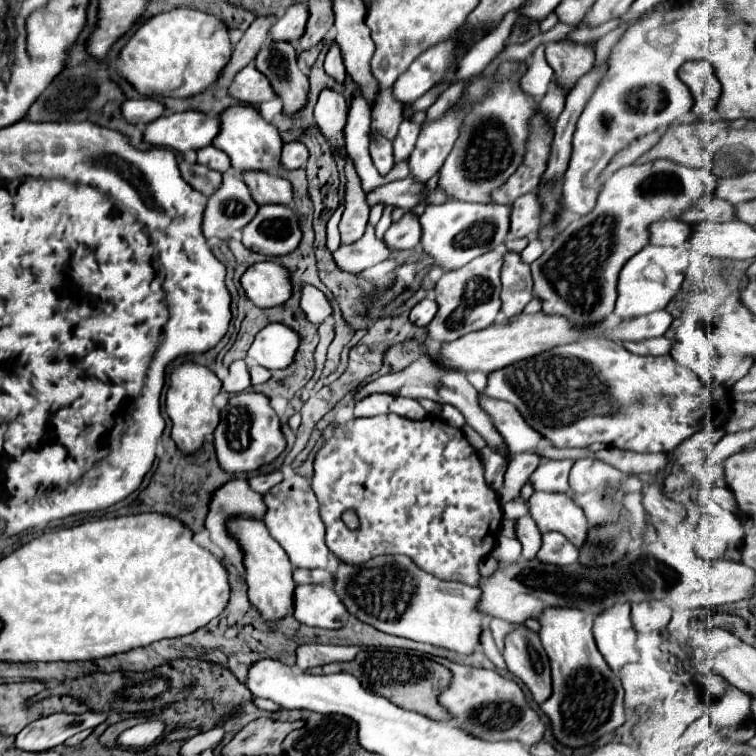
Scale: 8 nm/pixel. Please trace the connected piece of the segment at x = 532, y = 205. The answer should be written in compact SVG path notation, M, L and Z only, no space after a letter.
M535 193L519 197L513 203L513 211L511 211L511 233L529 235L531 231L537 231L539 225L541 225L541 217L539 217Z

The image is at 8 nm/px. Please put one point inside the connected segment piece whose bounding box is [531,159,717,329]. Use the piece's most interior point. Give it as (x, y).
(576, 277)

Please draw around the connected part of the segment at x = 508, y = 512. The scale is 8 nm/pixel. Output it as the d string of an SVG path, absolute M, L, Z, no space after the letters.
M519 498L502 505L503 518L519 519L529 513L528 505Z

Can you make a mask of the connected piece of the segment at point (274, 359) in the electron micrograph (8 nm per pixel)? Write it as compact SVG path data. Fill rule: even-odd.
M271 323L257 333L247 355L269 371L285 369L289 367L297 345L299 335L295 335L295 331L283 327L281 323Z

